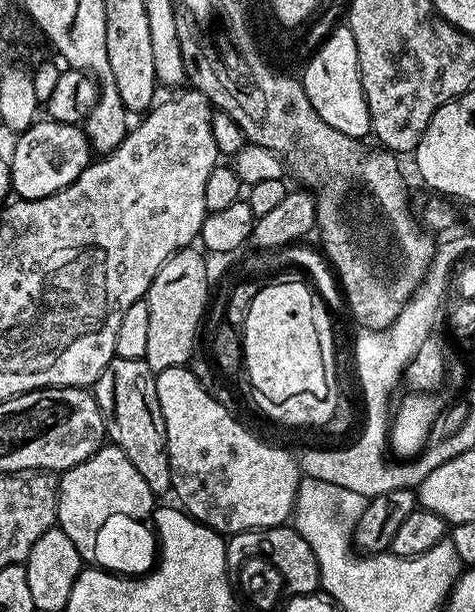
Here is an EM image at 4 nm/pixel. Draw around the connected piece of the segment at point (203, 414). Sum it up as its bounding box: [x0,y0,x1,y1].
[156,367,302,537]

